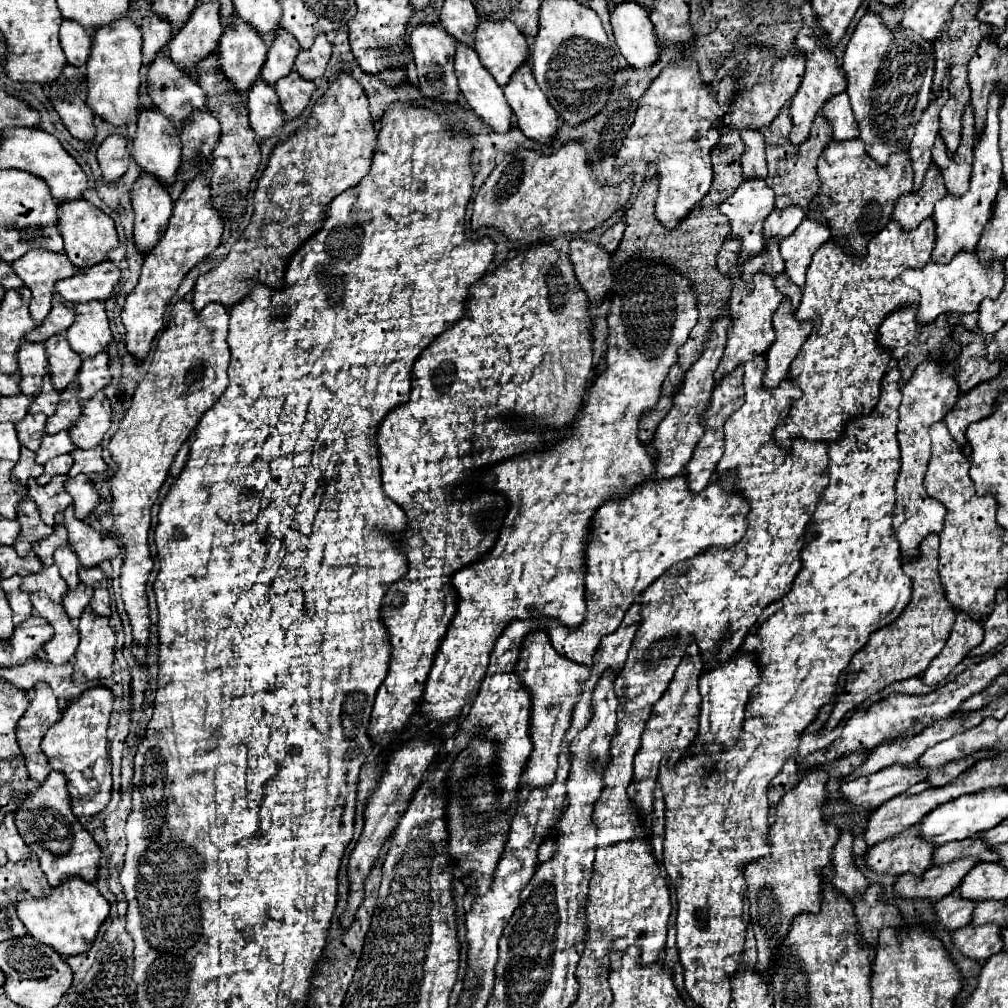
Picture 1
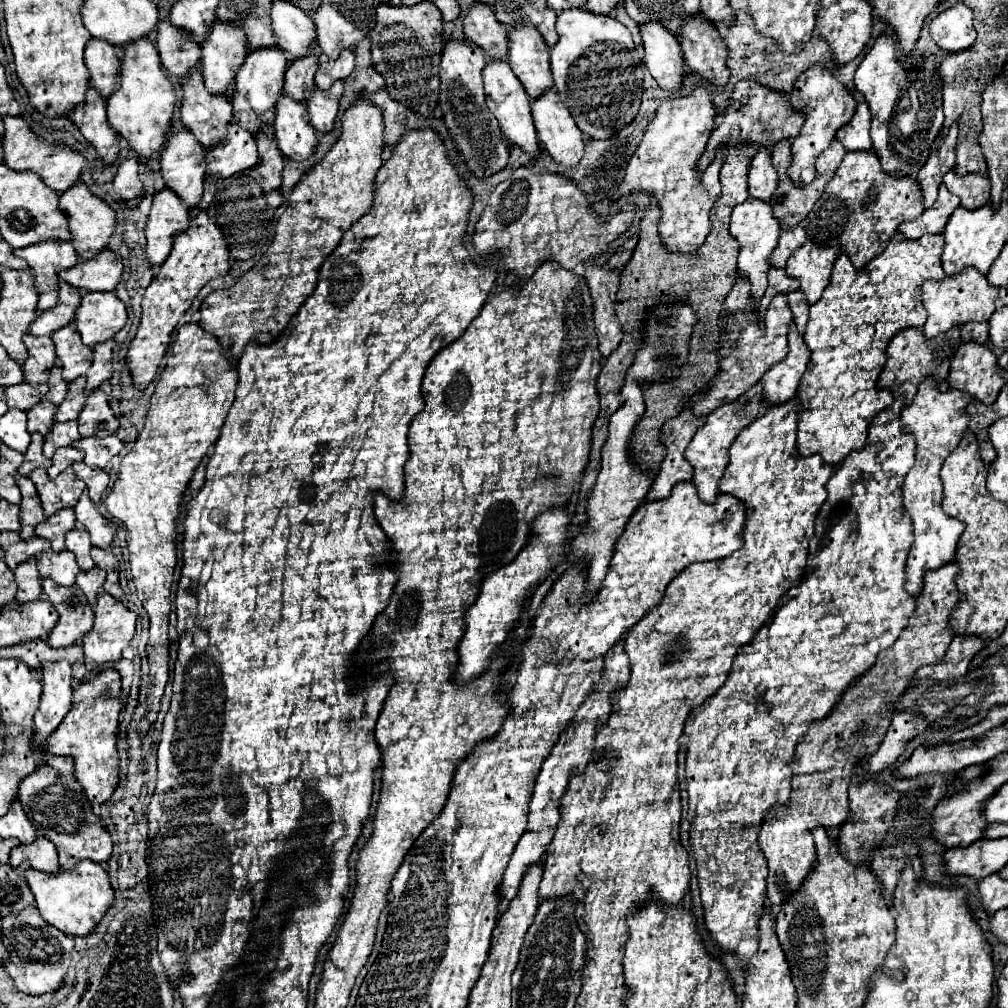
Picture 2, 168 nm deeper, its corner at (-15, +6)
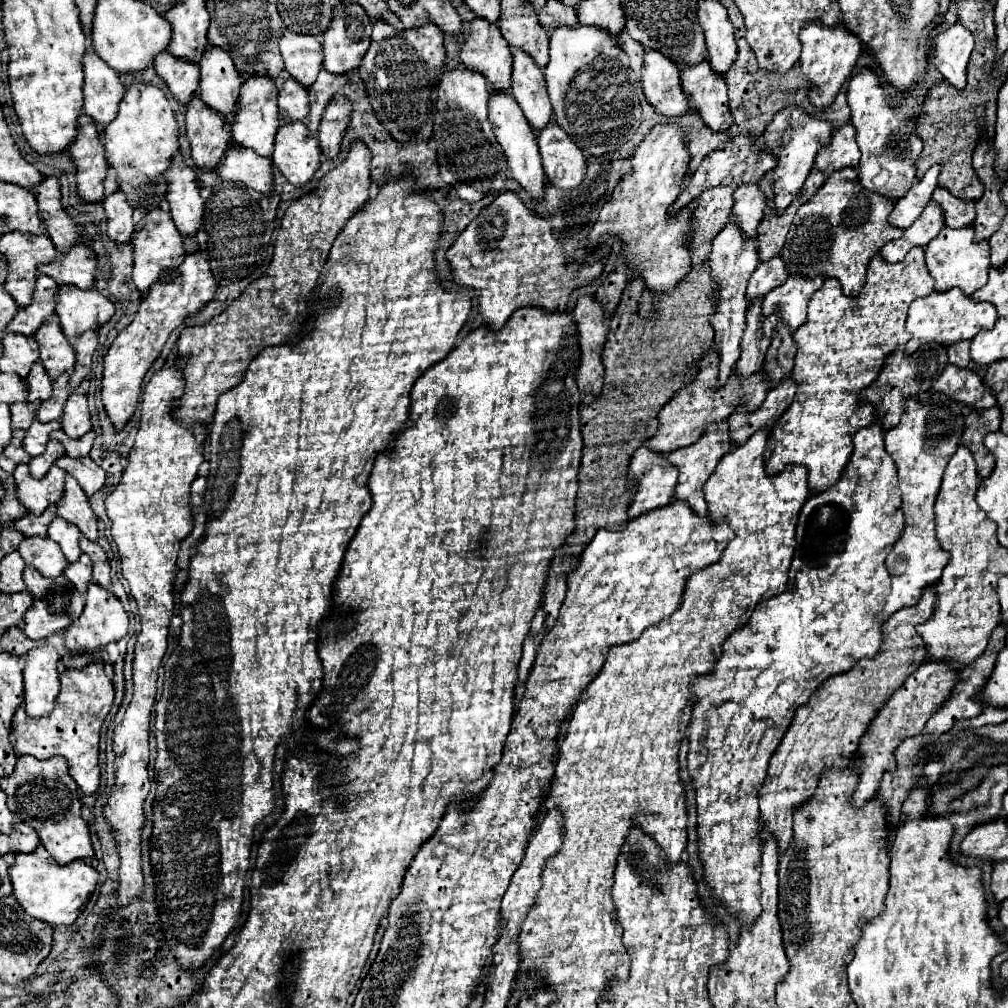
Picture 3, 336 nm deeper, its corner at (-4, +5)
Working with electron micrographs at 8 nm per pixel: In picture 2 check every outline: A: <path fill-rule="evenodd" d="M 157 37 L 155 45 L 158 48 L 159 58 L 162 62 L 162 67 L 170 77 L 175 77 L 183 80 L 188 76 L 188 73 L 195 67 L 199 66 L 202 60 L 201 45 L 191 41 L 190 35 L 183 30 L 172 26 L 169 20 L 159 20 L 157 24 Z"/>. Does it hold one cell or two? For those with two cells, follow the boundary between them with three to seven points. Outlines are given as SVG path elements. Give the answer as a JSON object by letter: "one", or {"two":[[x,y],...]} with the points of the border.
{"A":"one"}

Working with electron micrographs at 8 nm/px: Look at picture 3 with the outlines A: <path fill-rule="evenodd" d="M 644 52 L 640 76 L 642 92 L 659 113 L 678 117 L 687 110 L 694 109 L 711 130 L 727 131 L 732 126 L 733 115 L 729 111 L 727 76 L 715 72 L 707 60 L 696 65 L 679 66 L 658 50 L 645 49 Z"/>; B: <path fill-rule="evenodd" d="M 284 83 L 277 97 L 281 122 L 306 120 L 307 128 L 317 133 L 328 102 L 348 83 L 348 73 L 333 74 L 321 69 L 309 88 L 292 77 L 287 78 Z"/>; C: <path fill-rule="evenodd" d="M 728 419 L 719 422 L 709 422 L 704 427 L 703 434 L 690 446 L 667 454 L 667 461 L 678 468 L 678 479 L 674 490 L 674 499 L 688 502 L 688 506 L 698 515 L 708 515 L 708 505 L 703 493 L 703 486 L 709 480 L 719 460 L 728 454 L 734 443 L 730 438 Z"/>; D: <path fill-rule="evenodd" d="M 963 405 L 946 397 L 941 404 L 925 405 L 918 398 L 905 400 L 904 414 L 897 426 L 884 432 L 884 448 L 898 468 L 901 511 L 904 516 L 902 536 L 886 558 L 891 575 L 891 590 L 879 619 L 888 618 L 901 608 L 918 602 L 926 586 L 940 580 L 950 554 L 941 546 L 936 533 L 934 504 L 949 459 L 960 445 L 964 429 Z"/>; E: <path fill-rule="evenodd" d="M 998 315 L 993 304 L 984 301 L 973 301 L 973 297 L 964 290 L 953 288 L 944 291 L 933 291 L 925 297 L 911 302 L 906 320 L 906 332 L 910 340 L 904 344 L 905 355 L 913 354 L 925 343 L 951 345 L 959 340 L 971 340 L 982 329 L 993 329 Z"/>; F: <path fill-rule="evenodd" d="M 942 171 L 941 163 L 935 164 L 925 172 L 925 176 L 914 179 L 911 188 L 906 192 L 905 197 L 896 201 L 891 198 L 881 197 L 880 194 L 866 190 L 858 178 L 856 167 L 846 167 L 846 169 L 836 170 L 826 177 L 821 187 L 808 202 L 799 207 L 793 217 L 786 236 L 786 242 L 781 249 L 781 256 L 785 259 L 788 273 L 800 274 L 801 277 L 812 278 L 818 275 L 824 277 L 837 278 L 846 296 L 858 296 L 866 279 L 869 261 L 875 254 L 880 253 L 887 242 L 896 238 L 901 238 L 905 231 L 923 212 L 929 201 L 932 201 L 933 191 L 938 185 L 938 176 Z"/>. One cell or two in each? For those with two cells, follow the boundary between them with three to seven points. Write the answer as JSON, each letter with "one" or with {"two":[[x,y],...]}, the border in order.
{"A":{"two":[[679,66],[682,92],[687,97],[690,108]]},"B":{"two":[[308,88],[309,113],[306,120]]},"C":"one","D":"one","E":"one","F":{"two":[[894,201],[893,209],[888,215],[888,221],[903,230]]}}

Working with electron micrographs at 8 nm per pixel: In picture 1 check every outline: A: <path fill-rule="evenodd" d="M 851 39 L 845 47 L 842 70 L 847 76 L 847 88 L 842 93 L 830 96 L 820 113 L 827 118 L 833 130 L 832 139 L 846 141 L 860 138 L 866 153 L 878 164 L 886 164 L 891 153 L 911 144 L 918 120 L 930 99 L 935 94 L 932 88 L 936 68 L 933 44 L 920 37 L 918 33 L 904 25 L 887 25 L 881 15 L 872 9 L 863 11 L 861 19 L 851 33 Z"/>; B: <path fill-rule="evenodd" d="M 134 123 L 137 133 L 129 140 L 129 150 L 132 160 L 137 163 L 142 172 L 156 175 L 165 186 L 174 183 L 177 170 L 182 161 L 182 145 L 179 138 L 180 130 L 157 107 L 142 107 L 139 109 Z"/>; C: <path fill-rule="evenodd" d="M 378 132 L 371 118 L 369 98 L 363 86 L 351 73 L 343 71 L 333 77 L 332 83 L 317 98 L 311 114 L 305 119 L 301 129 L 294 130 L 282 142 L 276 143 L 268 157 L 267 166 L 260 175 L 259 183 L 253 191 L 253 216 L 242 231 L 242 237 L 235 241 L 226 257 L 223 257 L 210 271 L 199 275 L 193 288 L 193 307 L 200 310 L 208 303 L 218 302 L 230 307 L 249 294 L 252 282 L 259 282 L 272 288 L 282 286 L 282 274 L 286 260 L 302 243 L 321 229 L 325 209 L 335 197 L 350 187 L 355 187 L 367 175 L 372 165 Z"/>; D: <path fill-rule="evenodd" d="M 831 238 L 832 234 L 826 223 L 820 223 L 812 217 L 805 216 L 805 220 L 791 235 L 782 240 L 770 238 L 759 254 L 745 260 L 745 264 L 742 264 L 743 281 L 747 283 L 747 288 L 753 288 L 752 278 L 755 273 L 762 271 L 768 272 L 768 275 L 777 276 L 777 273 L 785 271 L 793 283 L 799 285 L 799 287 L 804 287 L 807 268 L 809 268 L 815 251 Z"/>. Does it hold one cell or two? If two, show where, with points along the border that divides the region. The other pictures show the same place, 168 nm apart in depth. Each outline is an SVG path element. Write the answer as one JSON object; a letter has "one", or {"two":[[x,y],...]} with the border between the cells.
{"A":{"two":[[846,91],[859,130],[859,137]]},"B":"one","C":"one","D":{"two":[[780,240],[779,255],[783,260],[784,270]]}}

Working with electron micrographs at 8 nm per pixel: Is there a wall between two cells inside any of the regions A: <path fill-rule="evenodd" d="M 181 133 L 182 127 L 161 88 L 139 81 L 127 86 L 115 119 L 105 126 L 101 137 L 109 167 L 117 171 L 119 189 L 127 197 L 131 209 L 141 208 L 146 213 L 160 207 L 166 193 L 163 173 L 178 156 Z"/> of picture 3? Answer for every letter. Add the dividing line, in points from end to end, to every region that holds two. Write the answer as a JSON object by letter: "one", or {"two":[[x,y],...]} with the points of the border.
{"A":"one"}

